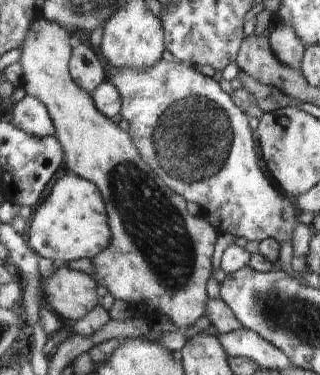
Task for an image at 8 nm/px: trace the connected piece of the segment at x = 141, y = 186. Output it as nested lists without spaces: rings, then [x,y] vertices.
[[[39,17],[30,24],[29,31],[26,32],[19,63],[22,67],[23,90],[42,101],[54,120],[55,136],[63,147],[64,167],[94,183],[102,194],[111,229],[111,242],[92,259],[95,267],[94,279],[99,285],[104,285],[115,299],[130,303],[154,301],[156,309],[162,315],[170,317],[178,329],[186,333],[198,318],[205,315],[205,303],[209,298],[206,283],[212,273],[212,254],[220,233],[202,215],[193,216],[188,212],[187,201],[174,193],[162,179],[158,179],[158,175],[150,169],[134,147],[130,134],[102,115],[94,105],[91,95],[76,85],[69,72],[69,59],[73,50],[70,37],[69,31],[61,25],[46,17]]]

